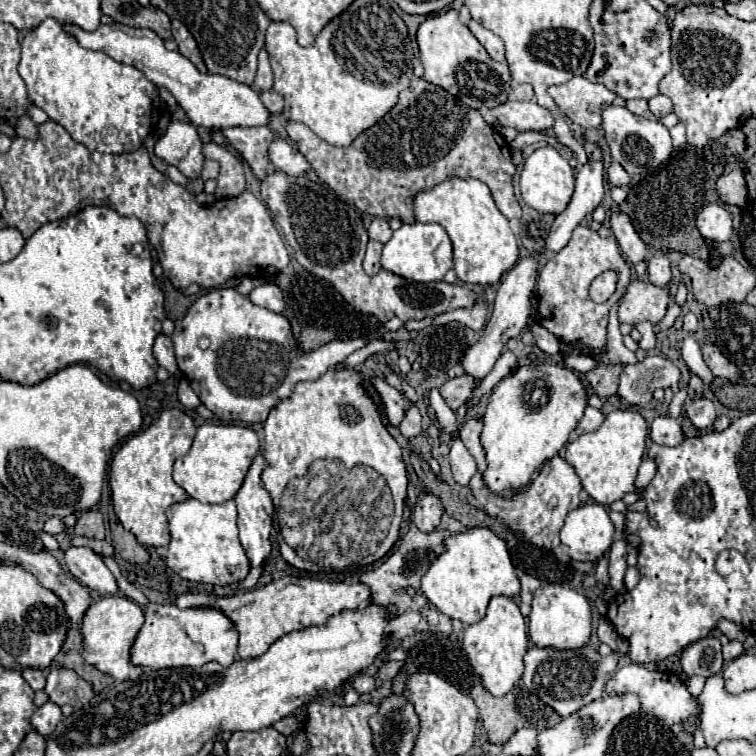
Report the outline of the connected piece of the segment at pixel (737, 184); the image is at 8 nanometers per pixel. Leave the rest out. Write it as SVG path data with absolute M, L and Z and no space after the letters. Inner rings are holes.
M741 168L731 170L729 174L723 174L717 180L717 194L725 204L745 206L747 202L747 182Z

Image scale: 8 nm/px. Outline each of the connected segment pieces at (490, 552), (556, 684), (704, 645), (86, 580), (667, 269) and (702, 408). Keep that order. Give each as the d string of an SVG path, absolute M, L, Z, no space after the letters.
M473 528L469 532L453 534L445 540L445 548L445 554L441 554L421 578L421 590L427 600L449 618L461 620L463 624L475 624L485 616L493 596L513 598L519 594L521 584L507 546L489 528Z
M531 646L523 658L525 686L535 692L547 706L551 706L559 716L569 716L577 712L581 706L601 698L605 690L607 678L615 672L619 656L599 656L593 646L585 646L575 652L559 652L553 648L537 648Z
M715 636L701 638L687 646L681 654L681 666L687 676L713 676L719 674L723 668L723 658L721 658L721 642Z
M83 546L67 548L65 562L69 572L87 588L99 592L101 596L111 596L117 592L115 576L109 572L103 558L91 548L83 548Z
M661 252L661 254L655 254L651 260L649 260L649 266L647 266L647 274L649 274L649 282L655 284L655 286L669 286L671 282L671 266L669 266L669 260L667 256Z
M693 398L687 408L685 408L685 414L687 418L693 422L695 428L711 428L715 418L717 418L717 412L715 412L715 406L709 398Z

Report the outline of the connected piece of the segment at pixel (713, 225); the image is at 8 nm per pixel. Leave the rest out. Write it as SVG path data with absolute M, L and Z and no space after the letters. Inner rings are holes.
M707 204L697 214L697 228L705 240L727 242L733 236L731 214L721 204Z

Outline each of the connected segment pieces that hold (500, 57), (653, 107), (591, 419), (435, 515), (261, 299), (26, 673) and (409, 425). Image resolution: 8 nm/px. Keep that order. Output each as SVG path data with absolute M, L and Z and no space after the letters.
M469 20L469 30L475 34L475 38L485 46L485 50L489 52L489 56L493 58L493 60L497 60L497 62L505 62L505 48L503 48L503 40L497 36L497 34L493 34L491 30L487 30L487 28L483 28L479 22L475 22L475 20Z
M657 94L657 96L653 96L653 98L649 100L649 110L651 110L657 118L663 118L665 114L673 112L673 102L671 102L667 96Z
M587 406L583 418L579 420L579 424L577 424L577 428L575 428L575 432L577 432L579 436L581 436L581 434L587 434L587 432L595 432L595 430L603 424L603 420L605 420L605 418L603 418L601 410Z
M427 494L423 500L417 502L413 510L413 524L423 532L431 532L439 526L441 516L443 516L441 500L433 494Z
M261 284L255 290L251 290L251 294L247 296L255 306L267 308L271 312L283 312L285 310L285 302L283 302L283 294L279 290L279 286L275 284Z
M25 668L25 670L23 670L23 678L27 680L27 684L29 684L33 690L43 690L43 686L45 686L45 676L43 676L41 670Z
M409 406L407 412L405 412L405 418L403 422L399 424L399 430L405 438L415 438L419 432L421 432L421 412L417 406Z

